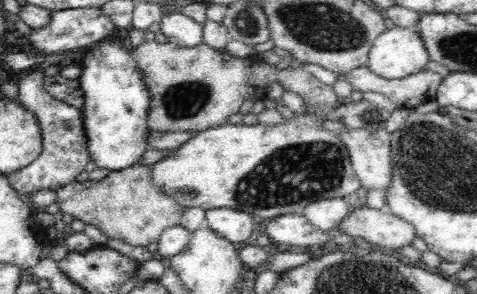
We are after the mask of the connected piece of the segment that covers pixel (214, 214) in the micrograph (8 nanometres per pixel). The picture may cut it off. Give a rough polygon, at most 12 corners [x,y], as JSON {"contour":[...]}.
{"contour":[[236,209],[206,210],[207,227],[234,243],[257,232],[257,218]]}

